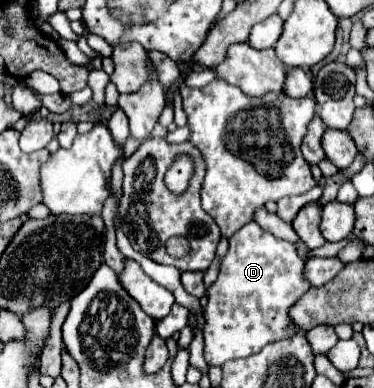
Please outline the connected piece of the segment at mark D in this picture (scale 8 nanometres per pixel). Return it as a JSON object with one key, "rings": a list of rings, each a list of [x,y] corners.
{"rings":[[[250,222],[242,226],[232,238],[230,238],[230,250],[226,258],[222,260],[218,280],[208,288],[208,306],[204,308],[206,314],[206,326],[204,326],[204,358],[208,366],[222,366],[228,360],[234,358],[246,358],[256,352],[260,352],[268,342],[288,338],[296,334],[298,330],[292,328],[292,322],[288,318],[288,310],[300,294],[308,290],[308,284],[302,278],[304,260],[298,256],[296,246],[292,242],[280,240],[270,232],[264,232],[256,222]]]}

